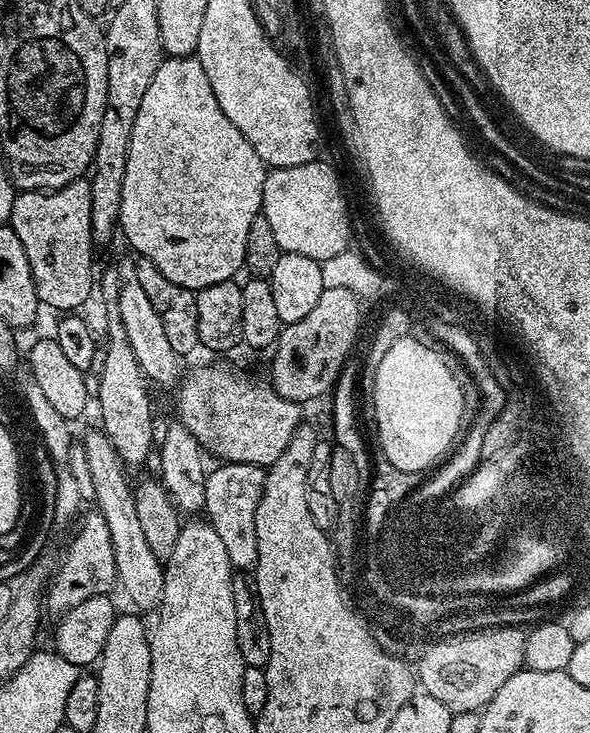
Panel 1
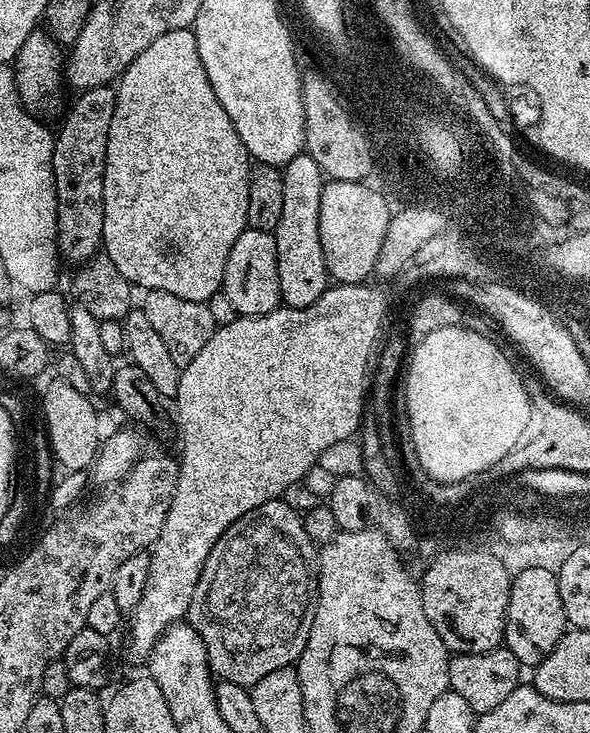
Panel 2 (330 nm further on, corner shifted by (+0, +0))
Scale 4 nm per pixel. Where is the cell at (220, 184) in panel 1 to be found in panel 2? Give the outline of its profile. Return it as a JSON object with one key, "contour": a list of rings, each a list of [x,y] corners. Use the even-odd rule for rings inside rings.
{"contour":[[[192,28],[170,30],[162,34],[162,38],[154,38],[154,42],[150,42],[150,46],[146,46],[146,50],[142,50],[142,54],[138,54],[138,58],[134,58],[134,62],[130,62],[130,66],[120,75],[115,89],[114,118],[110,118],[110,134],[106,142],[103,251],[114,262],[122,277],[137,289],[166,290],[166,294],[178,294],[178,298],[186,298],[190,302],[206,302],[223,289],[226,258],[230,258],[230,250],[234,250],[238,234],[248,227],[250,157],[242,138],[238,138],[238,130],[234,130],[234,122],[230,122],[230,114],[222,110],[222,102],[218,102],[218,94],[214,94],[214,86],[210,86],[210,78],[206,78],[202,58],[198,58],[195,31]]]}

